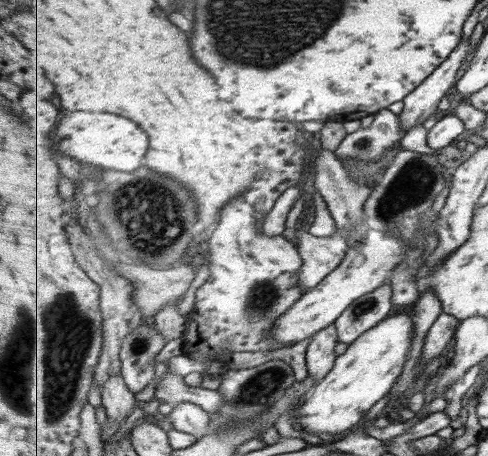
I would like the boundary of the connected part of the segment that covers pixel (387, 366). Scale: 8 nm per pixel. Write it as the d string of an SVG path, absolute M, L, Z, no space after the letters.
M414 312L410 316L407 313L398 313L388 316L386 320L382 320L378 326L374 326L365 334L362 334L354 344L348 346L347 350L338 356L336 364L328 376L323 378L318 385L314 387L314 391L310 396L306 397L306 401L302 403L298 413L297 420L302 424L302 431L305 433L316 432L316 434L331 434L334 437L344 436L348 430L352 430L354 426L359 426L364 420L364 416L368 411L386 397L394 387L394 383L398 382L398 377L406 367L406 361L410 360L410 349L412 349Z

